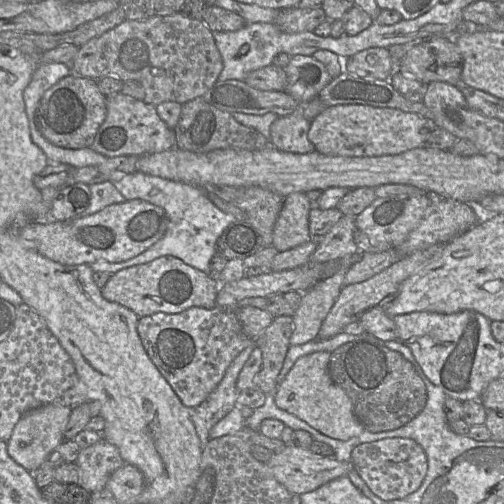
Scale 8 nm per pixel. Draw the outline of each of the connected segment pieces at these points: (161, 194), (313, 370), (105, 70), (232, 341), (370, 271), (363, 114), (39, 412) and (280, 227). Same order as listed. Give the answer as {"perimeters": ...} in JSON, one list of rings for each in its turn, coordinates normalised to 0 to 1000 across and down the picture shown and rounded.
{"perimeters":[[[[228,341],[218,359],[250,397],[284,397],[319,411],[335,437],[327,464],[280,504],[236,522],[190,518],[179,524],[187,540],[226,544],[236,536],[288,524],[321,508],[345,508],[369,524],[417,544],[417,516],[429,502],[429,480],[440,460],[470,435],[431,413],[393,371],[282,341]]],[[[631,696],[591,710],[567,748],[552,760],[544,796],[556,812],[589,825],[643,863],[687,875],[714,863],[722,847],[700,817],[696,792],[655,748],[655,700]]],[[[351,24],[282,40],[248,40],[163,91],[139,129],[143,149],[198,159],[228,151],[272,161],[286,175],[284,200],[306,210],[343,200],[365,206],[401,192],[435,155],[442,115],[421,63],[399,38]]],[[[379,609],[357,621],[313,619],[274,633],[272,659],[294,708],[373,810],[399,802],[462,712],[506,677],[482,659],[466,613]]],[[[788,494],[746,502],[712,502],[706,518],[690,534],[683,567],[720,560],[790,518],[796,506]]],[[[732,208],[647,212],[617,238],[611,276],[625,298],[651,310],[746,312],[788,308],[841,288],[861,254],[857,236],[825,224]]],[[[89,802],[48,821],[14,875],[18,905],[54,935],[62,938],[71,935],[93,905],[127,873],[125,861],[141,815],[141,808]]],[[[585,381],[565,391],[542,458],[540,488],[552,500],[619,476],[613,458],[613,423],[623,409],[601,381]]]]}

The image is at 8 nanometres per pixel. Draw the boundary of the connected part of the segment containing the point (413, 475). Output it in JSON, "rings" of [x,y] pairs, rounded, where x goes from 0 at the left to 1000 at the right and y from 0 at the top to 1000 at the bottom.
{"rings":[[[764,869],[712,881],[698,893],[696,921],[734,972],[766,994],[802,990],[829,972],[849,933],[841,891],[813,869]]]}

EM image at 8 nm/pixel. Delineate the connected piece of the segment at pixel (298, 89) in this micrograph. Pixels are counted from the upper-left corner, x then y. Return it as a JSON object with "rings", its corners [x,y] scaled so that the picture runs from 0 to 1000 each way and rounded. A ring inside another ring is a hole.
{"rings":[[[579,111],[563,139],[569,151],[565,183],[591,204],[629,194],[637,179],[659,159],[643,127],[619,111]]]}

